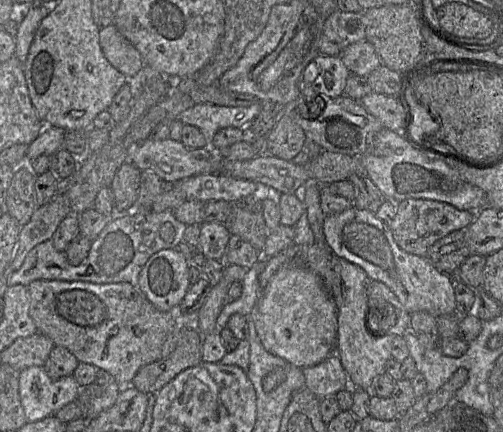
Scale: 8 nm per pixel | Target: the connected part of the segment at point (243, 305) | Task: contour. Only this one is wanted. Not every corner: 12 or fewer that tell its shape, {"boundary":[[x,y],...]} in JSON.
{"boundary":[[262,258],[247,269],[241,296],[224,304],[217,328],[236,313],[251,314],[261,294]]}

